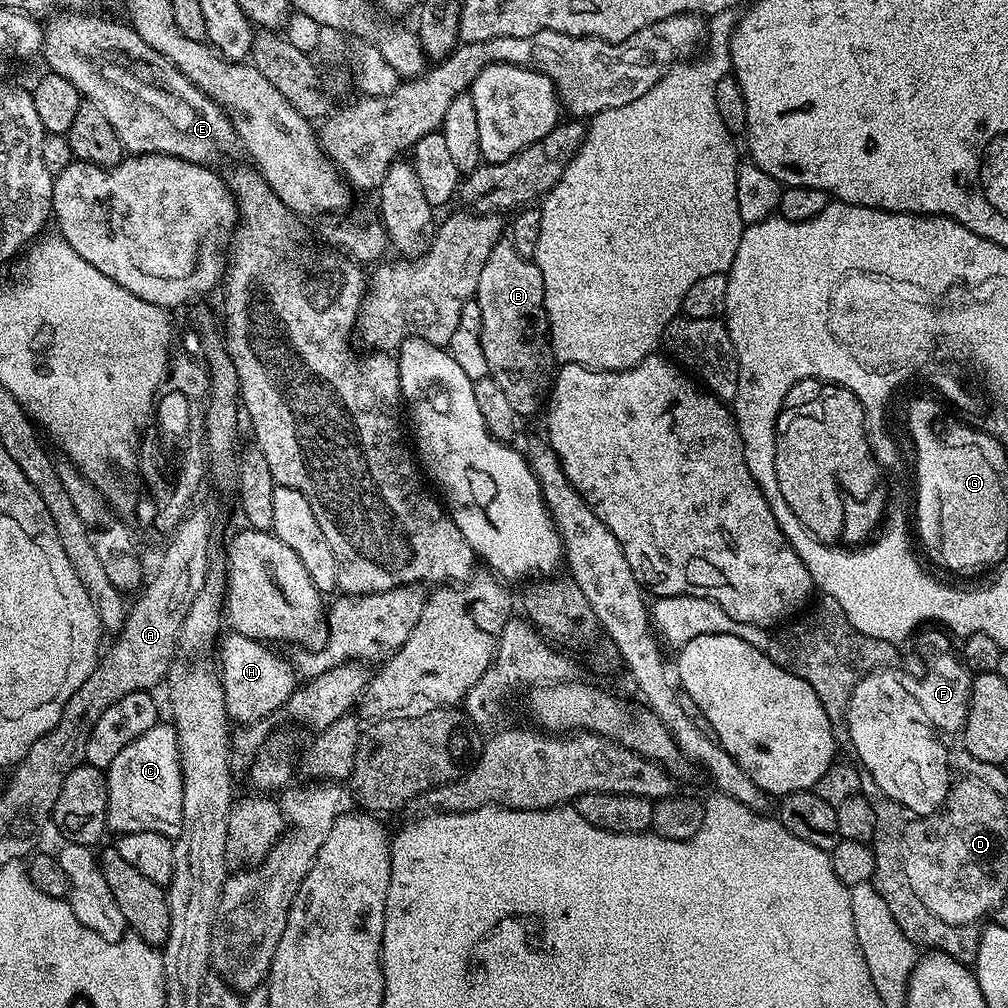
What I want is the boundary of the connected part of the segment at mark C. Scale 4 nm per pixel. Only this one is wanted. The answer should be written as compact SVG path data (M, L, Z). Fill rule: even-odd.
M157 722L142 738L134 738L106 769L108 777L108 828L116 834L126 832L157 832L169 838L179 836L184 825L184 775L180 769L180 747L176 729L171 723Z

